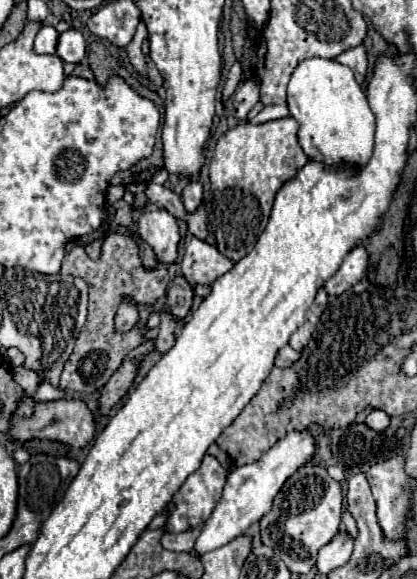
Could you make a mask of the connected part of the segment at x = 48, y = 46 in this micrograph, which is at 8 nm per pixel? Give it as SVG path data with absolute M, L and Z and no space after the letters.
M42 26L34 38L34 52L36 54L54 54L56 40L58 40L58 32L52 26Z

